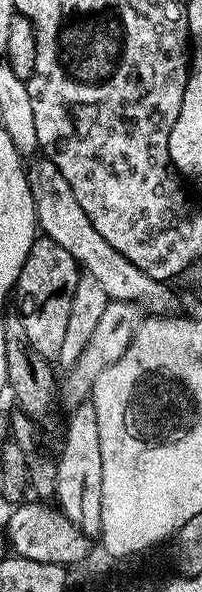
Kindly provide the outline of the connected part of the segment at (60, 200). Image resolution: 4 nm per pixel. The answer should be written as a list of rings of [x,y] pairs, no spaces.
[[[44,155],[38,156],[36,159],[38,161],[33,161],[30,163],[28,162],[27,165],[27,176],[29,179],[29,196],[31,200],[35,203],[35,211],[37,212],[37,223],[40,229],[40,232],[44,234],[44,236],[50,237],[51,240],[53,240],[55,243],[59,243],[59,247],[63,247],[63,251],[66,255],[68,255],[70,258],[73,256],[75,260],[78,261],[79,264],[82,266],[80,267],[84,272],[89,273],[92,275],[92,277],[95,279],[95,283],[99,283],[99,287],[103,287],[103,291],[107,291],[107,295],[109,296],[110,301],[134,301],[140,303],[142,306],[148,307],[148,305],[154,305],[154,310],[157,311],[165,311],[168,309],[165,309],[168,307],[169,304],[172,303],[173,297],[171,294],[169,294],[169,285],[159,282],[156,279],[152,278],[151,275],[147,275],[143,272],[143,270],[140,270],[139,267],[135,265],[134,262],[131,260],[124,258],[123,255],[119,253],[114,247],[111,247],[111,244],[107,243],[107,240],[103,239],[101,235],[99,235],[98,231],[95,231],[95,227],[91,225],[91,221],[87,217],[86,211],[83,211],[83,208],[80,207],[79,202],[77,199],[75,199],[75,194],[73,191],[71,191],[71,184],[67,183],[67,179],[63,179],[63,171],[59,171],[59,167],[55,167],[55,163],[51,163],[51,159],[49,157],[46,157]]]

